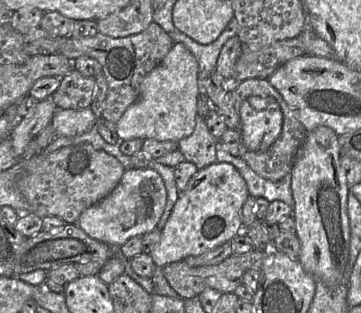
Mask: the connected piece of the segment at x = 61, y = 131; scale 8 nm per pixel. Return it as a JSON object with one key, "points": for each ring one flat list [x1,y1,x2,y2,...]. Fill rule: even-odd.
{"points":[[90,107,73,110,56,108,51,125,57,137,74,137,81,135,95,126,97,117]]}

